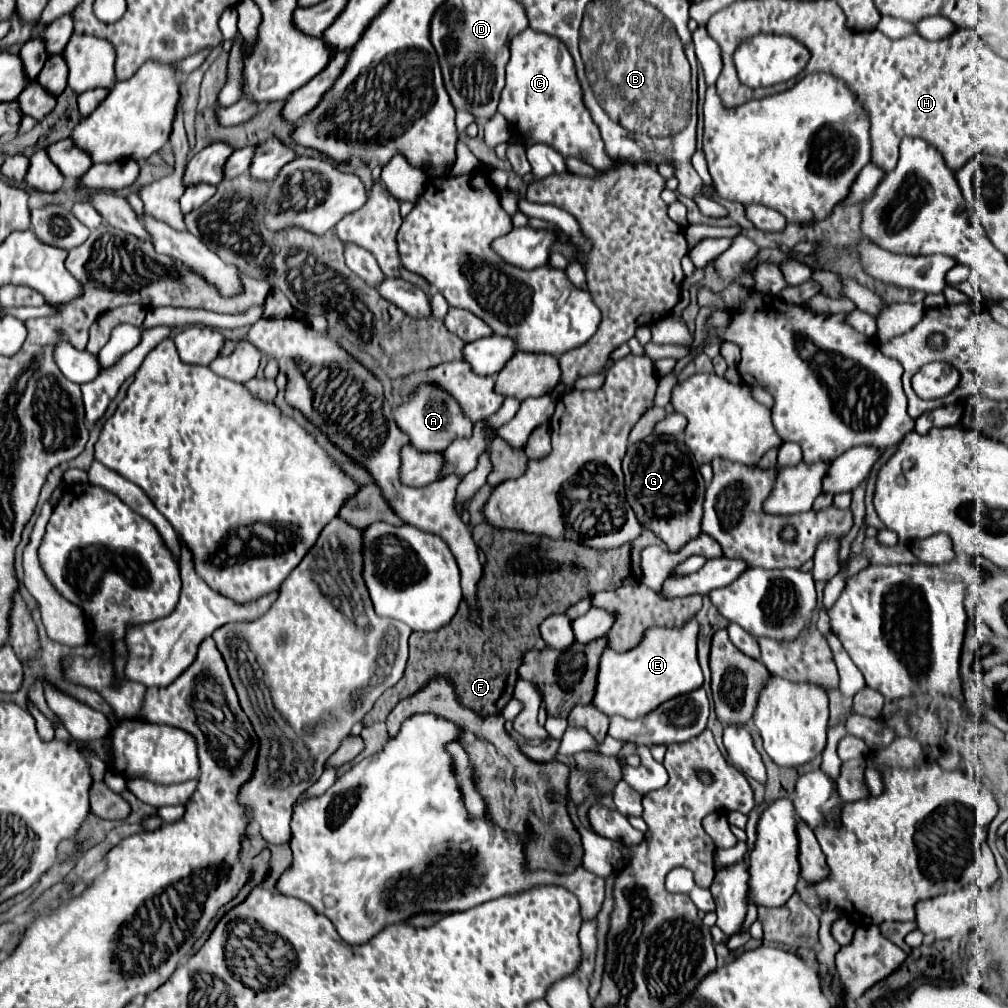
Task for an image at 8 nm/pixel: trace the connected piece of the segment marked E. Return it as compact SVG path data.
M690 618L678 628L654 626L652 630L646 630L640 644L628 652L620 654L606 648L600 660L598 686L592 704L608 716L622 714L628 718L638 718L678 694L700 688L702 670L696 658L696 638L698 622L696 618Z

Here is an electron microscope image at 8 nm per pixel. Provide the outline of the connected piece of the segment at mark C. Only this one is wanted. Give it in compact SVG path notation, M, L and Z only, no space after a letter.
M526 28L512 38L512 56L506 66L506 86L502 90L498 112L512 124L516 134L526 138L528 146L544 142L562 156L576 156L596 170L608 170L608 166L612 166L612 160L604 152L598 126L584 106L574 60L568 48L554 36Z

